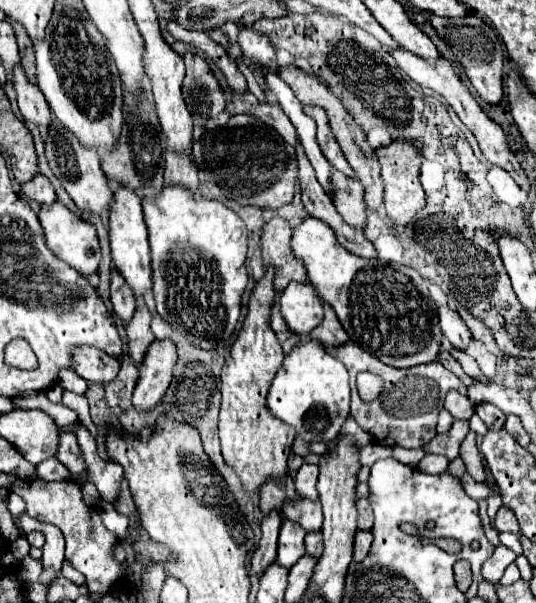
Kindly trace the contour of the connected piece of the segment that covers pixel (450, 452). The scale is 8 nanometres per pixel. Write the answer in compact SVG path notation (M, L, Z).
M455 421L451 431L445 433L445 435L435 435L425 445L425 451L427 453L441 453L441 455L445 455L445 457L449 457L453 461L453 459L459 457L459 447L461 447L467 431L469 431L467 421Z

